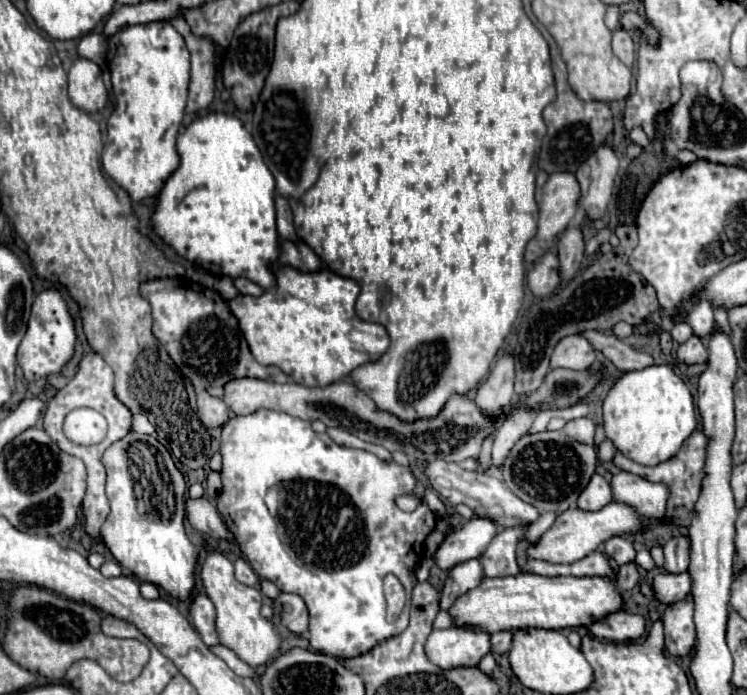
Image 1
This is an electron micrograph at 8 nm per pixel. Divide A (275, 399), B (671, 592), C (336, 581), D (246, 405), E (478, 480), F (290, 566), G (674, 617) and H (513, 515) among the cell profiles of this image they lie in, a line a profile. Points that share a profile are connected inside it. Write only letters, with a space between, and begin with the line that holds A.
A D
B
C F
E H
G

